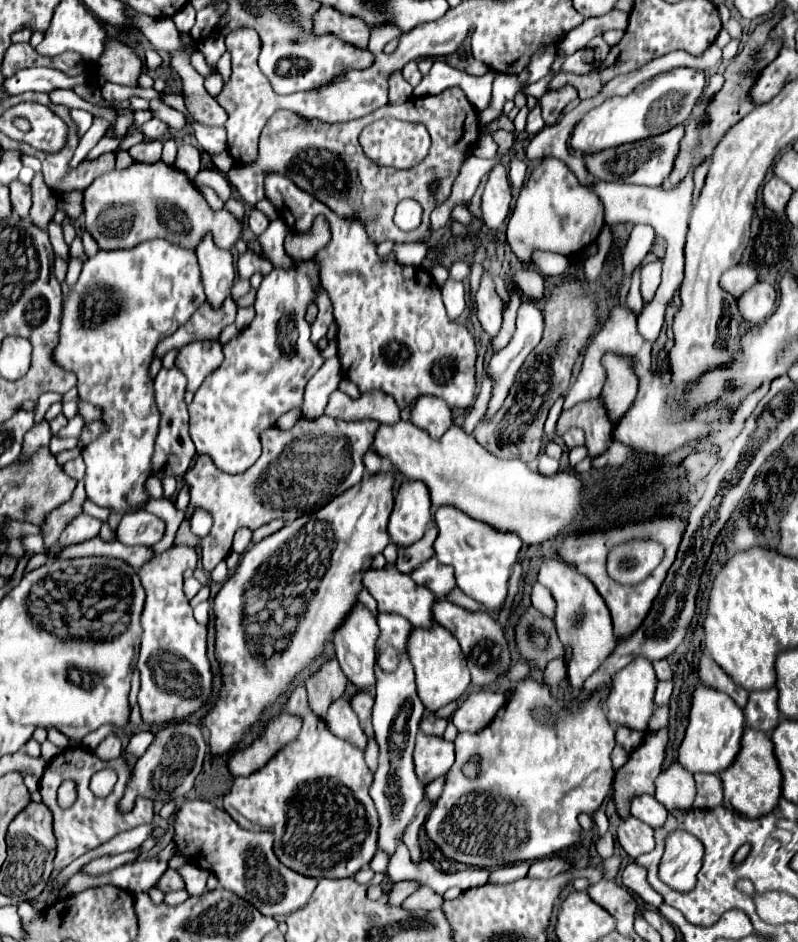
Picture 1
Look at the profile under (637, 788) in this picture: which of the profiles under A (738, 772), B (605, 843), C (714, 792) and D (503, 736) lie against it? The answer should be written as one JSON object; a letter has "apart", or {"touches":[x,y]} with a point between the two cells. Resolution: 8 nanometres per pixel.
{"A":"apart","B":"apart","C":"apart","D":{"touches":[612,781]}}

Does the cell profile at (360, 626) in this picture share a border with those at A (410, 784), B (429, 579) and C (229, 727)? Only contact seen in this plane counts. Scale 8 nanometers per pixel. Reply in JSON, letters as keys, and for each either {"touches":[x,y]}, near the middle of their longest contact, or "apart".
{"A":{"touches":[378,630]},"B":"apart","C":{"touches":[342,620]}}

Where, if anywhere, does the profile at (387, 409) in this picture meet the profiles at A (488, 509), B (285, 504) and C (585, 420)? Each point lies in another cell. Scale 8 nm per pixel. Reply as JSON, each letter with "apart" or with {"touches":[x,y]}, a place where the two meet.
{"A":{"touches":[390,424]},"B":{"touches":[352,420]},"C":"apart"}

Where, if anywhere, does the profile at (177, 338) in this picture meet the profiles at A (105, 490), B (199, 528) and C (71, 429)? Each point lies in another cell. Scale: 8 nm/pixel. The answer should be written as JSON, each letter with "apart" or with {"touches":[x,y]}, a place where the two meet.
{"A":{"touches":[175,329]},"B":"apart","C":"apart"}

